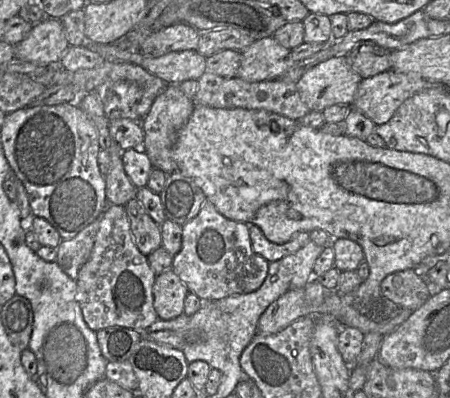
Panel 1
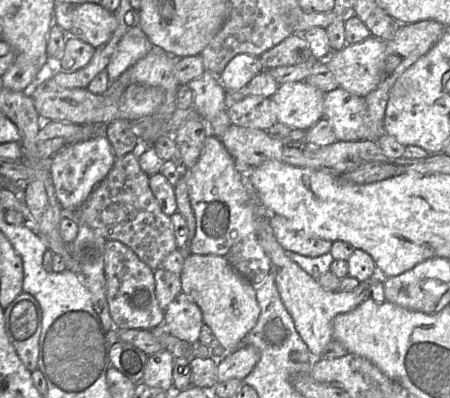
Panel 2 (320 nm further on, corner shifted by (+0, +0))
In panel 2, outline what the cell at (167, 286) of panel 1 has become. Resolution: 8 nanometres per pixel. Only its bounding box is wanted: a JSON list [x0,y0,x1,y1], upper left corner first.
[163,292,203,342]

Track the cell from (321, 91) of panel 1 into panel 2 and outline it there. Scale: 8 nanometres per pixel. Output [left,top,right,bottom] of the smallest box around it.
[271,81,324,132]

